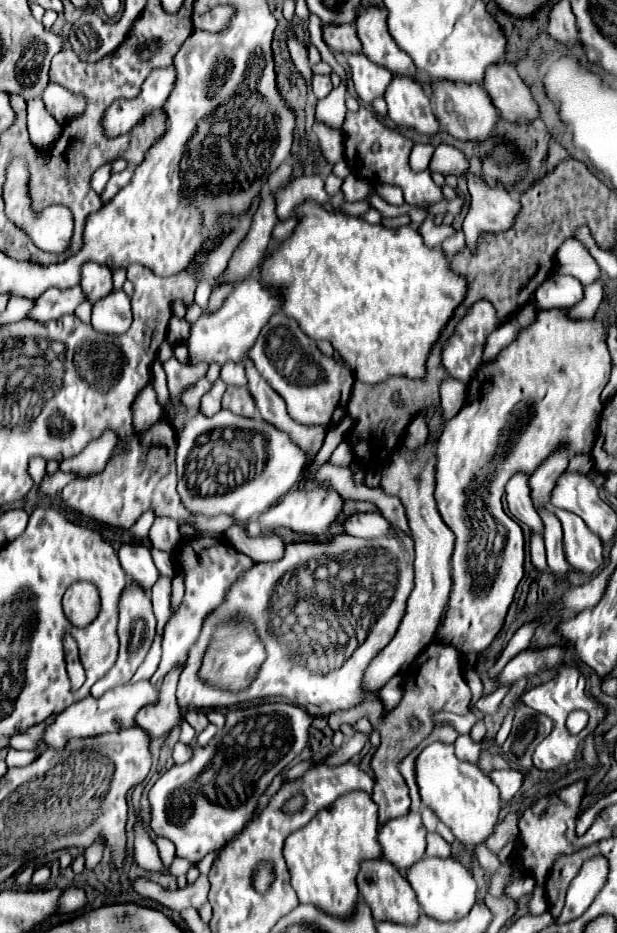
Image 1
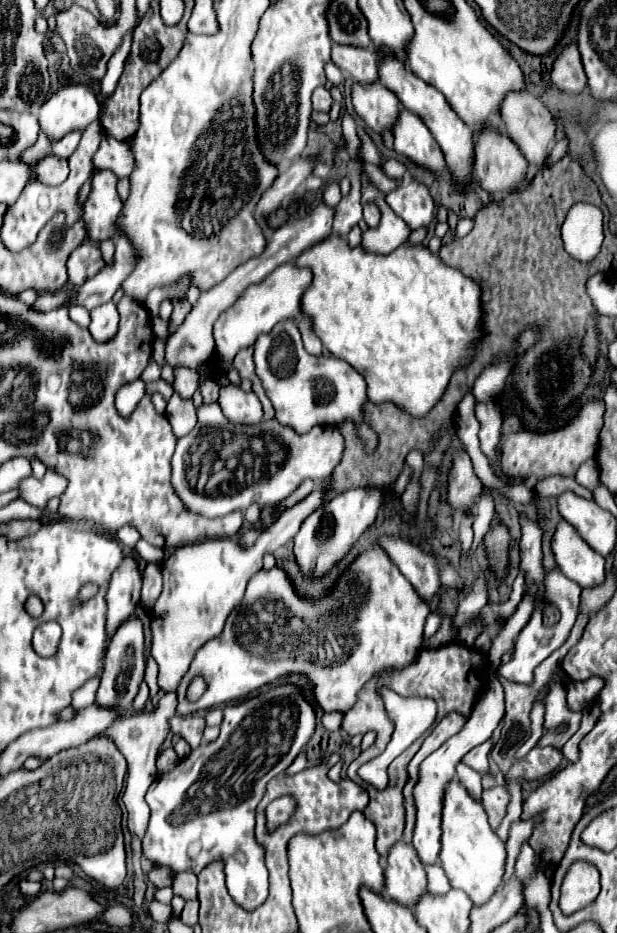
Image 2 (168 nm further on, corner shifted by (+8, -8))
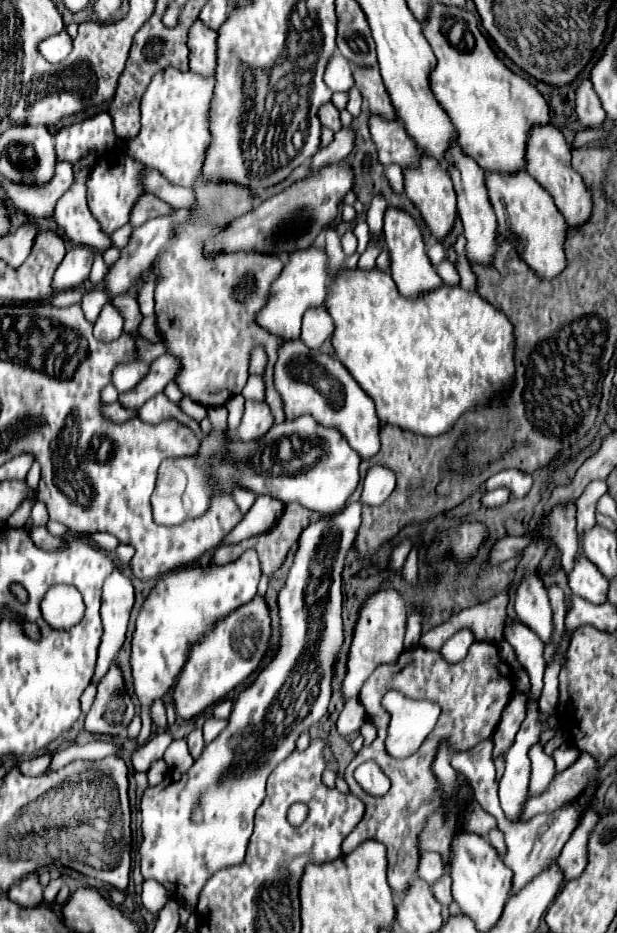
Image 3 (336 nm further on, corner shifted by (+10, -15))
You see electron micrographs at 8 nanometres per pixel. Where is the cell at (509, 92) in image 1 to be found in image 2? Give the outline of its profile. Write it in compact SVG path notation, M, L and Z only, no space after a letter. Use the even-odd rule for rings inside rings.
M523 90L523 92L509 92L499 106L499 114L505 124L505 134L519 146L521 154L529 162L529 168L535 168L535 172L541 170L541 164L547 158L547 152L555 136L555 122L551 112L541 104L537 96Z

